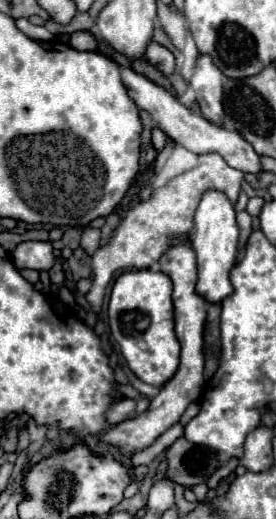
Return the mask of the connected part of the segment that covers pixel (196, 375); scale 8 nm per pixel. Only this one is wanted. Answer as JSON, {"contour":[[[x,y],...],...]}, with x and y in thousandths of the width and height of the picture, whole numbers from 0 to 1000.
{"contour":[[[649,470],[641,478],[620,478],[598,493],[576,501],[576,520],[605,528],[627,543],[627,586],[634,586],[634,640],[656,659],[656,697],[641,717],[620,724],[612,736],[583,748],[583,755],[547,767],[540,786],[475,805],[446,809],[438,817],[409,821],[366,848],[380,855],[409,855],[438,863],[446,871],[496,871],[562,852],[569,840],[583,840],[605,825],[649,813],[656,798],[685,782],[685,775],[707,775],[736,759],[736,624],[750,609],[750,582],[714,570],[707,563],[707,543],[714,543],[714,509],[707,509],[707,486],[685,470]]]}

